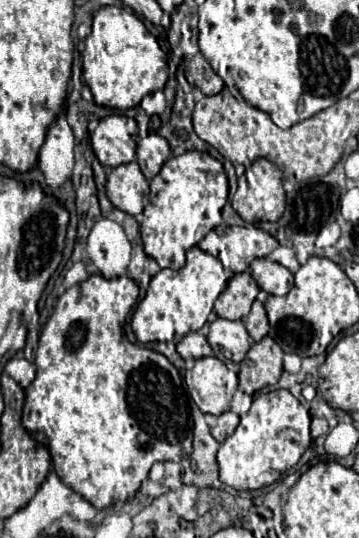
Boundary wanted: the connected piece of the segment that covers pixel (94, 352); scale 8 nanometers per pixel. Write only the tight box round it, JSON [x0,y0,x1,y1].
[23,274,193,510]

